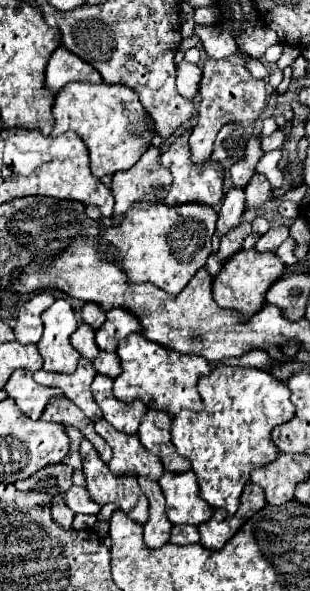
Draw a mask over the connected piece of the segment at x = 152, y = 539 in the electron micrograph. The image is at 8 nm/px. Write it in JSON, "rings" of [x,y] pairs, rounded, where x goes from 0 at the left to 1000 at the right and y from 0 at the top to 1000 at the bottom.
{"rings":[[[458,805],[445,809],[445,819],[484,849],[484,876],[465,887],[465,917],[477,927],[516,927],[548,914],[548,897],[555,897],[555,887],[548,880],[535,880],[529,870],[535,853],[529,853],[523,829],[510,816],[458,812]]]}

